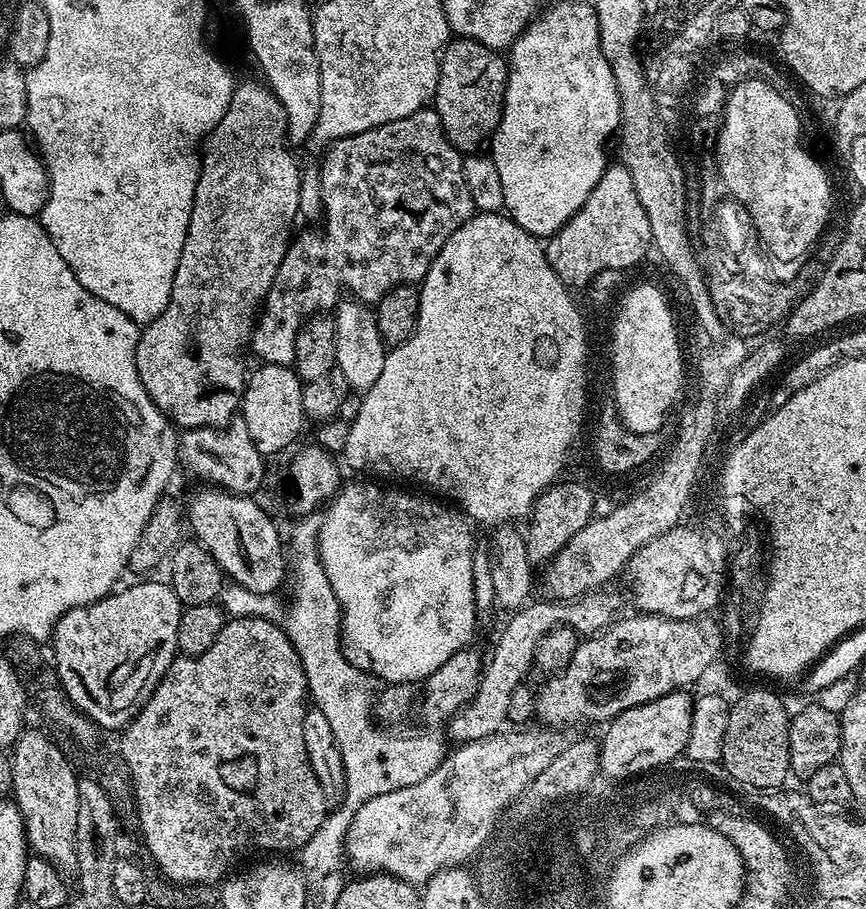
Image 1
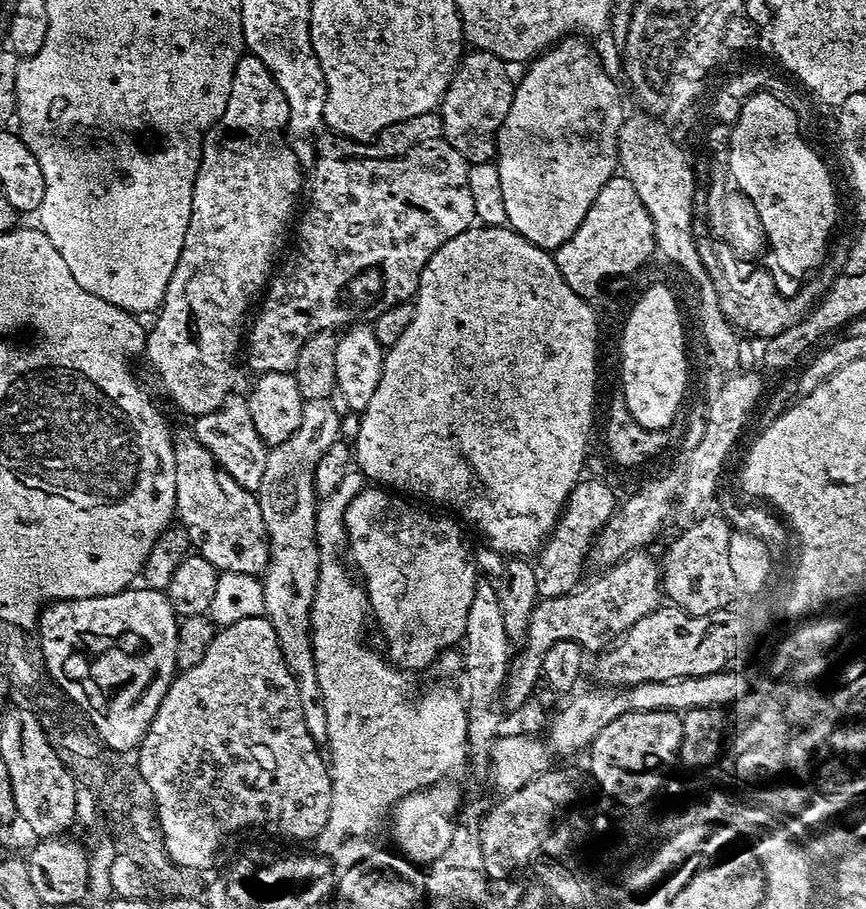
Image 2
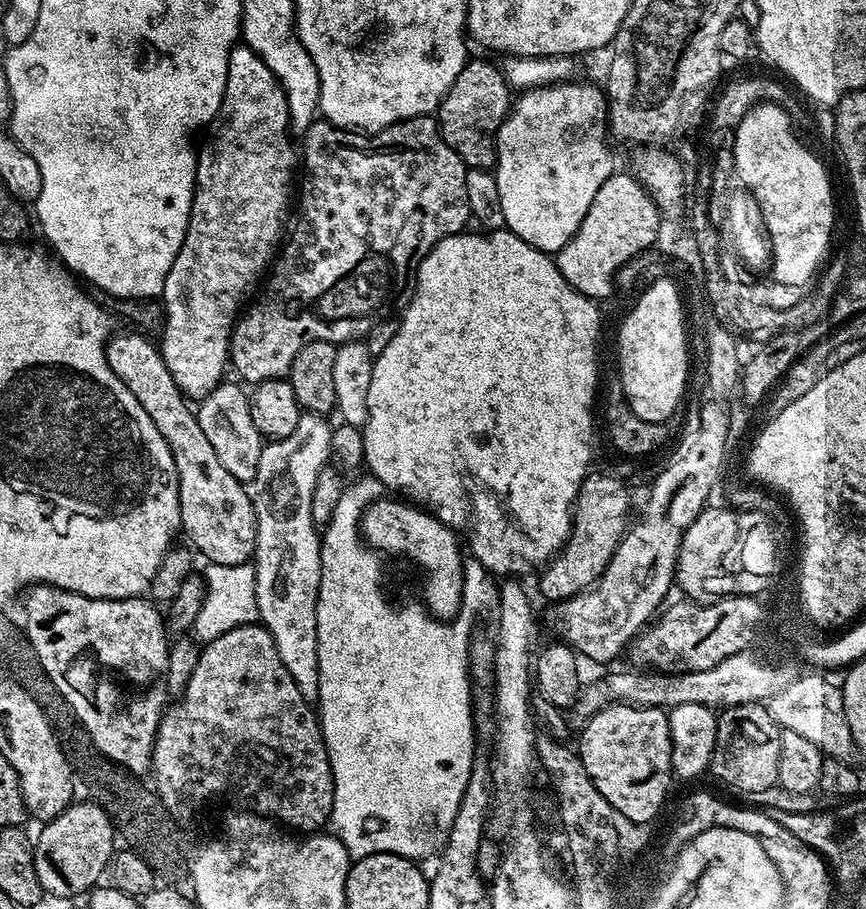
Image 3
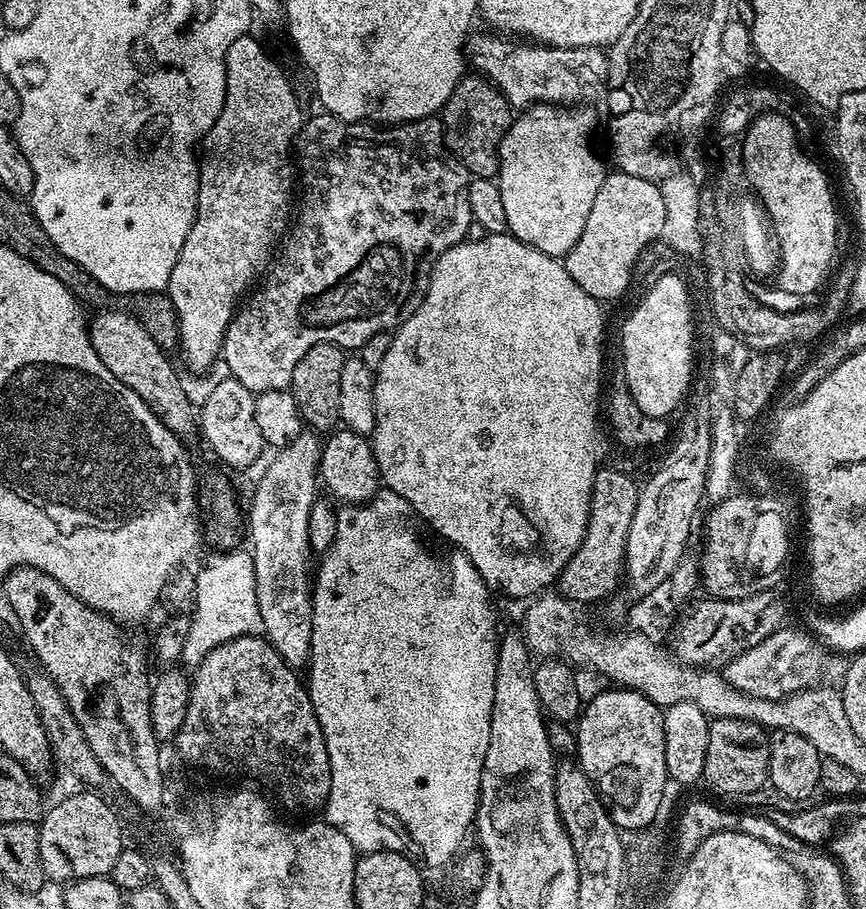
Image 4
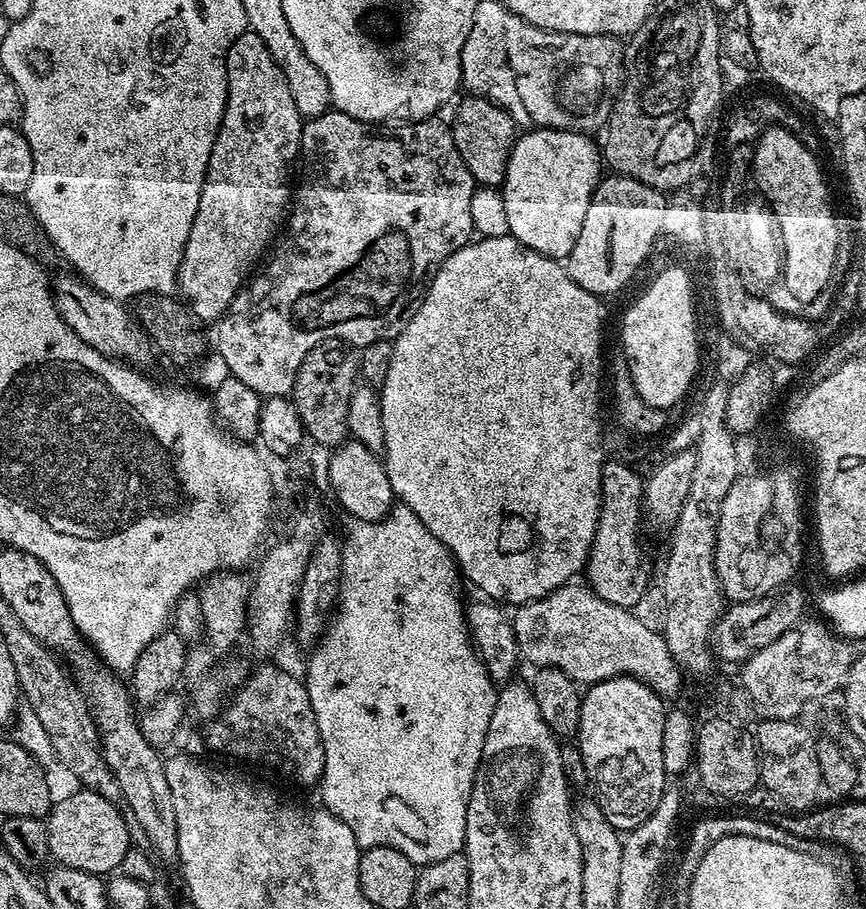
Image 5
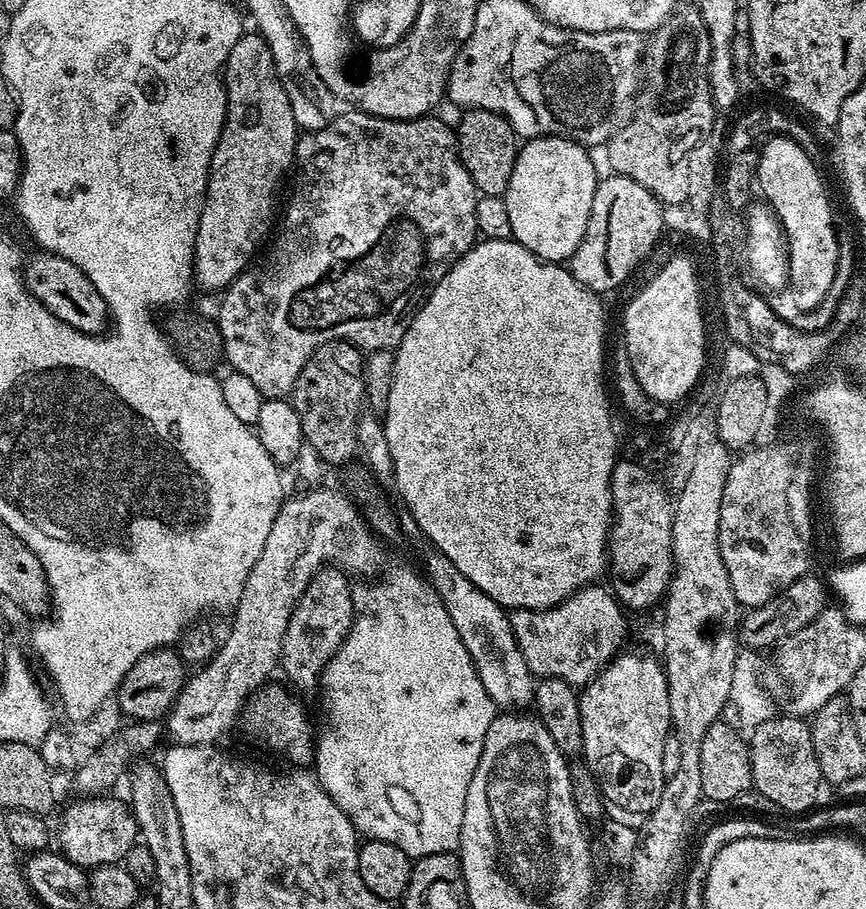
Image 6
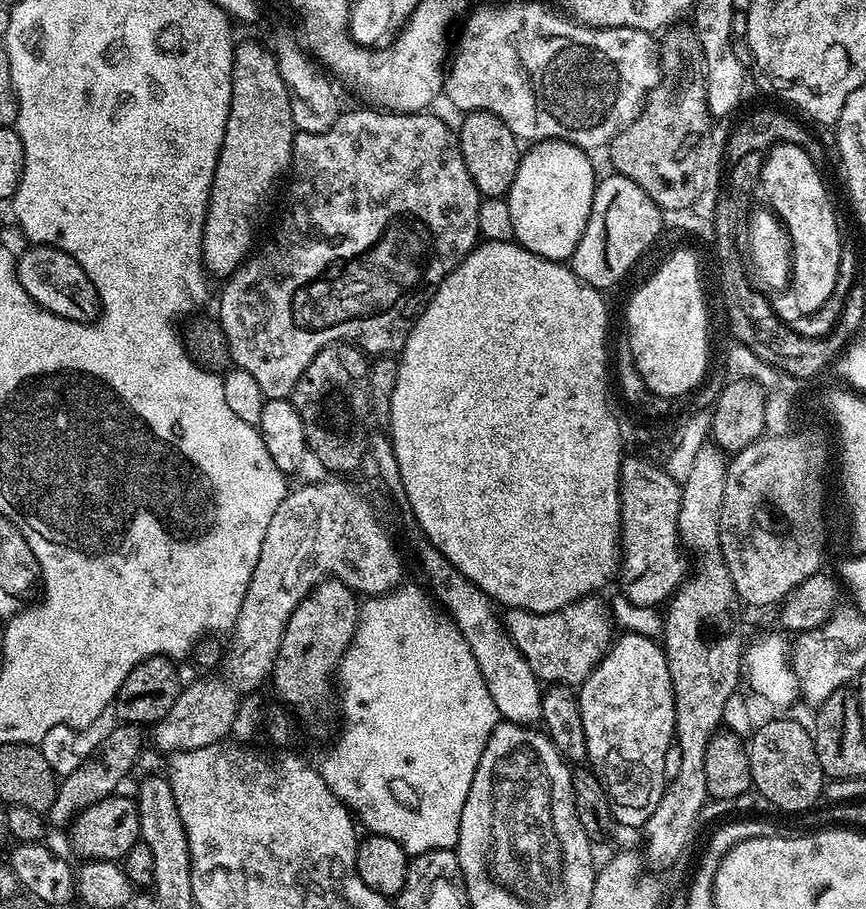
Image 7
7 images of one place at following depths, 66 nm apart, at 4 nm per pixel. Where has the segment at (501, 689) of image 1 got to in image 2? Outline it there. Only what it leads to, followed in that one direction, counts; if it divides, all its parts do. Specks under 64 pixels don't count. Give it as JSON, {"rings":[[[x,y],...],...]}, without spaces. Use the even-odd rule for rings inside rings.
{"rings":[[[636,549],[630,555],[609,565],[600,576],[583,583],[573,592],[558,598],[537,601],[527,623],[527,634],[522,651],[511,657],[502,689],[502,706],[514,714],[530,698],[534,684],[541,677],[542,657],[555,641],[578,642],[585,651],[600,652],[639,618],[653,612],[662,600],[662,572],[659,563],[650,558],[645,549]]]}

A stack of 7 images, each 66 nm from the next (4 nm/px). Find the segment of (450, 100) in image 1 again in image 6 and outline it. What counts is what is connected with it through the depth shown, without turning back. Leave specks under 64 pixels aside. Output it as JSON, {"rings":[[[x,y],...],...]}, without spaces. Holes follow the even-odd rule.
{"rings":[[[469,108],[461,116],[464,117],[460,125],[455,125],[454,131],[462,166],[466,166],[480,196],[503,196],[510,186],[510,174],[514,174],[516,165],[518,137],[515,130],[508,125],[506,118],[490,110]]]}

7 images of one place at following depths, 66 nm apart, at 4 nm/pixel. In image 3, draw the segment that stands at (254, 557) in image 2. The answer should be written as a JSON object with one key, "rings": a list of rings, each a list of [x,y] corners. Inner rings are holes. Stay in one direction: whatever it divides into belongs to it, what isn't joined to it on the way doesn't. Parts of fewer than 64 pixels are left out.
{"rings":[[[136,330],[128,331],[132,332],[124,332],[121,336],[116,334],[109,339],[106,345],[108,365],[110,370],[114,370],[117,378],[124,383],[126,390],[130,390],[130,394],[134,394],[134,398],[138,398],[138,406],[142,406],[142,410],[146,410],[146,414],[150,414],[150,422],[154,422],[157,433],[162,434],[162,438],[166,438],[166,442],[170,446],[174,466],[178,470],[180,526],[183,535],[188,535],[189,542],[187,541],[187,543],[197,553],[200,551],[205,556],[205,561],[214,564],[238,566],[249,563],[256,550],[256,515],[249,489],[238,478],[234,478],[234,474],[230,474],[230,470],[226,470],[226,466],[222,466],[218,454],[214,454],[214,446],[210,446],[210,441],[206,439],[202,426],[198,426],[198,418],[189,397],[185,396],[174,382],[170,370],[166,370],[159,347],[153,341],[151,344],[144,337],[147,335]]]}

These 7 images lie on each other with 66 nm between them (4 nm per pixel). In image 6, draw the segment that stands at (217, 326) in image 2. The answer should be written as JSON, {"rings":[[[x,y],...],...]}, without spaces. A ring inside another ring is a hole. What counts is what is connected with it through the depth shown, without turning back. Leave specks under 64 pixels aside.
{"rings":[[[245,31],[238,42],[234,42],[228,61],[224,63],[222,79],[226,85],[228,106],[222,113],[224,125],[216,148],[212,151],[208,189],[200,211],[192,263],[195,283],[199,287],[201,284],[208,292],[217,291],[216,293],[237,280],[241,272],[253,263],[252,255],[263,242],[264,235],[272,224],[272,203],[276,200],[276,187],[279,186],[284,171],[293,167],[298,137],[294,110],[290,110],[290,98],[286,98],[286,90],[274,70],[274,58],[270,58],[266,42],[255,31]]]}

